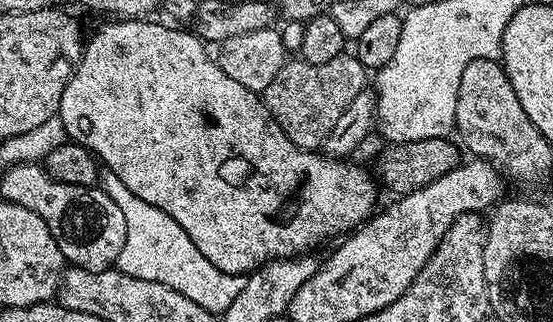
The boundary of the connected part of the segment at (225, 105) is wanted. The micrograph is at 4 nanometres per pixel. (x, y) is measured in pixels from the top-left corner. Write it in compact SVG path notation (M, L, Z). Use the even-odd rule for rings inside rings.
M110 18L107 21L107 24L99 26L98 33L91 40L89 37L85 41L78 66L68 86L64 86L64 98L60 98L57 119L61 120L67 137L73 143L89 148L109 172L116 174L116 178L120 178L120 182L124 182L124 186L136 194L136 198L144 198L144 202L152 202L152 206L160 206L164 214L176 218L184 234L192 238L196 250L200 250L200 254L204 254L212 266L237 276L249 274L270 260L285 260L309 253L314 250L310 248L324 243L329 236L341 237L370 219L380 193L375 177L371 173L370 177L363 165L351 163L349 159L331 158L318 150L297 148L272 118L265 99L259 93L240 86L240 82L228 78L228 74L220 70L217 59L210 57L209 60L206 57L207 45L193 31L181 32L166 24L153 24L150 18Z

